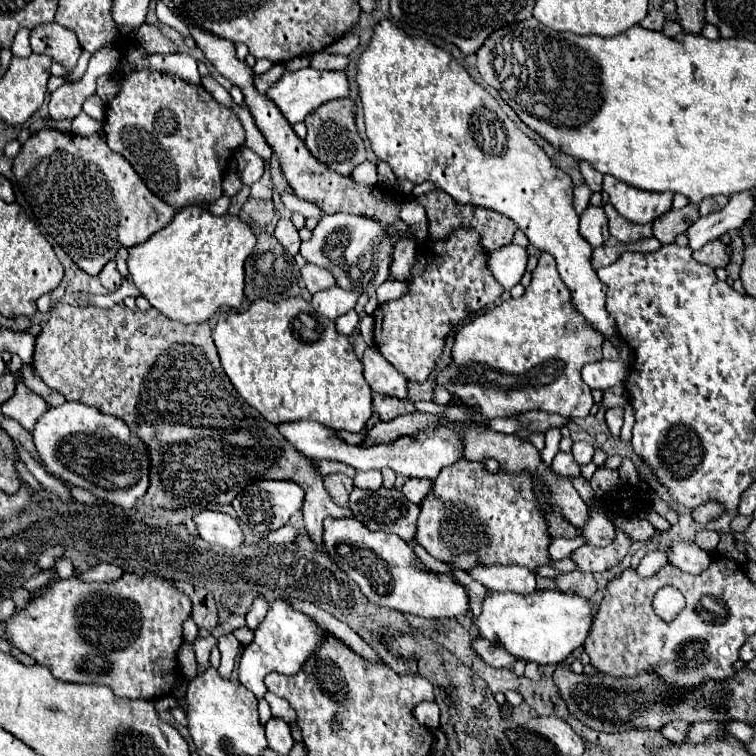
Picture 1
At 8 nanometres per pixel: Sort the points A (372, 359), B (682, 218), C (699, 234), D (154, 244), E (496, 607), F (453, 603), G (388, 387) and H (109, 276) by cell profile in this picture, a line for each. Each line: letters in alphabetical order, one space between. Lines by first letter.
A G
B
C
D
E
F
H

